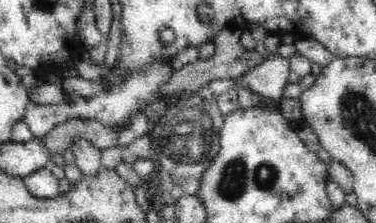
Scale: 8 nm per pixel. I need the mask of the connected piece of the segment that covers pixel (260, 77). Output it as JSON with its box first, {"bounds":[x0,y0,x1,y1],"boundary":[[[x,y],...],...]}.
{"bounds":[234,54,289,101],"boundary":[[[271,54],[262,63],[234,78],[236,88],[249,88],[261,96],[280,101],[289,80],[289,61],[279,54]]]}

